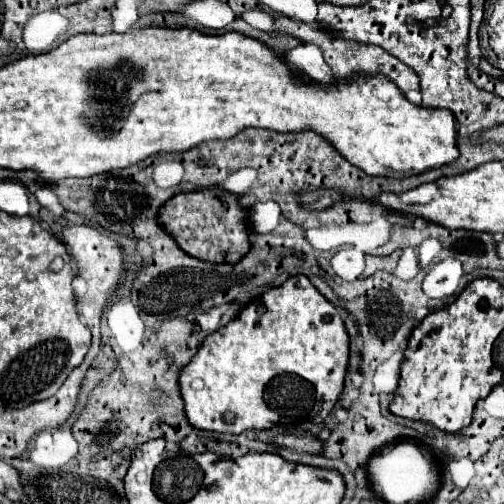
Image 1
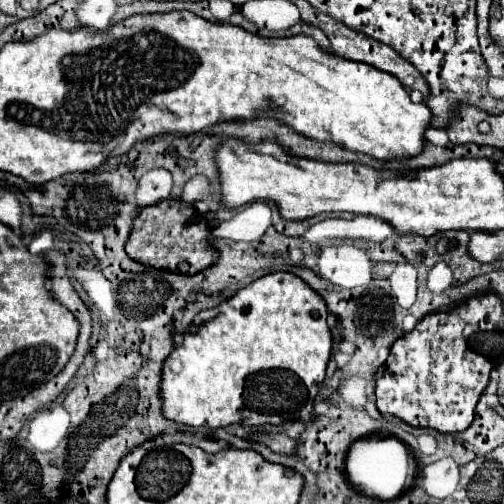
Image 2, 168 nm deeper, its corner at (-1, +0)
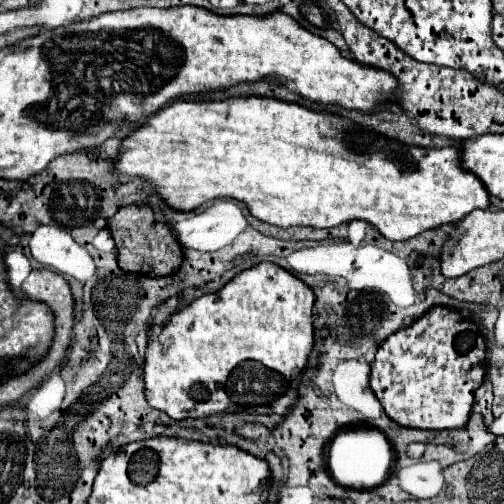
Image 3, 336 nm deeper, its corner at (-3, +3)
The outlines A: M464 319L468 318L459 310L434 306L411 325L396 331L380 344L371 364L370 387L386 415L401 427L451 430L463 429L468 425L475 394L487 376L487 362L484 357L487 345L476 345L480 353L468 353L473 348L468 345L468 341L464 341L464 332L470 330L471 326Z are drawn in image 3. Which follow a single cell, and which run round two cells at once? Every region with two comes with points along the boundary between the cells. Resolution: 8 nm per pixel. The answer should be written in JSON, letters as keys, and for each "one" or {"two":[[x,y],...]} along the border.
{"A":"one"}

